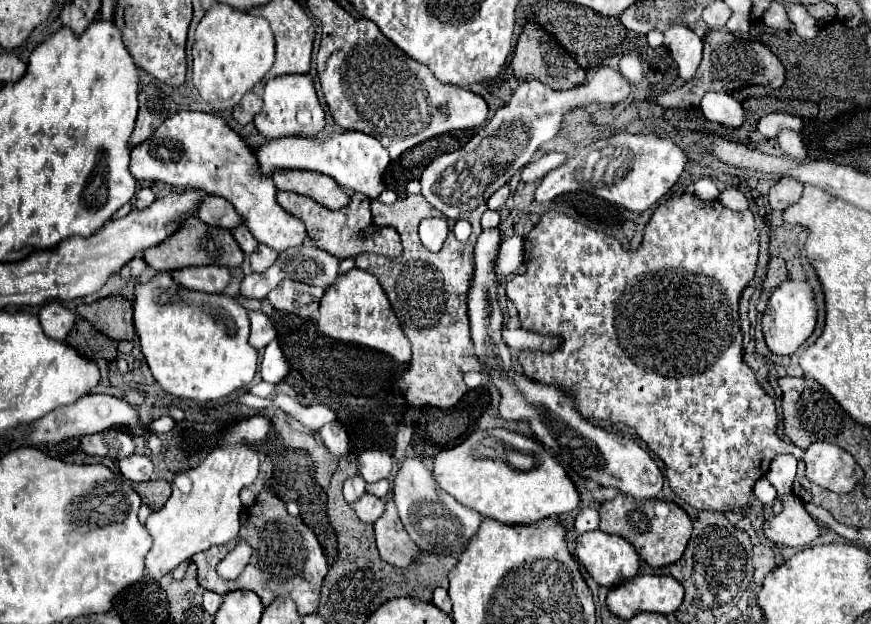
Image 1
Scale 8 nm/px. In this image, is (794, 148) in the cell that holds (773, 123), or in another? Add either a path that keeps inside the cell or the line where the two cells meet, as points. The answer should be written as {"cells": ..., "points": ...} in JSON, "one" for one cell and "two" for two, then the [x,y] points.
{"cells":"two","points":[[776,139],[778,134],[784,130],[793,130],[801,136]]}

